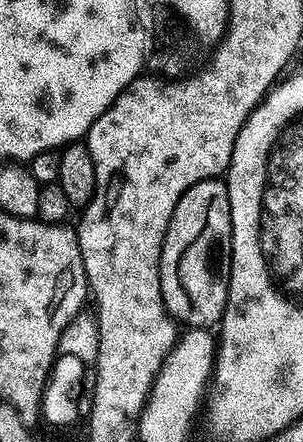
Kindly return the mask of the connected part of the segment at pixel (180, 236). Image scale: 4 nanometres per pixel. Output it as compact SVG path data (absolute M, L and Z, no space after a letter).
M221 178L205 179L180 197L164 237L160 253L160 289L166 311L179 324L187 323L193 329L210 329L221 320L228 301L230 284L230 254L232 253L232 213L228 189Z

